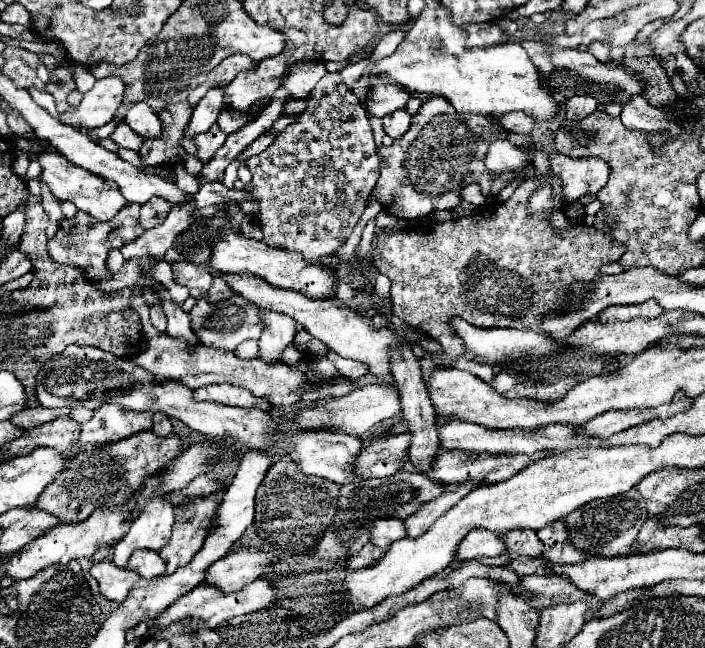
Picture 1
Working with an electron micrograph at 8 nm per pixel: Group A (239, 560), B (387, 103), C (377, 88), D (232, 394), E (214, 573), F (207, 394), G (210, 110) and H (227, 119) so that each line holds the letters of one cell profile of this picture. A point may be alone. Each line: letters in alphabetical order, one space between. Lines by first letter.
A E
B C
D F
G
H

